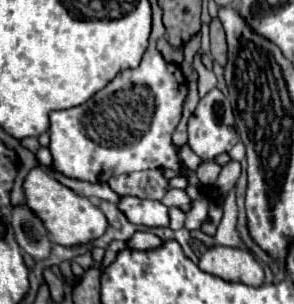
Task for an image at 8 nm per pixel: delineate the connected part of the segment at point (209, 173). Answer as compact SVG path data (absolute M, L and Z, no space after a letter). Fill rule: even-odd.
M204 162L200 168L198 168L198 180L200 182L204 182L204 184L214 184L216 182L216 178L218 178L218 174L220 174L220 166L216 164L216 162Z

